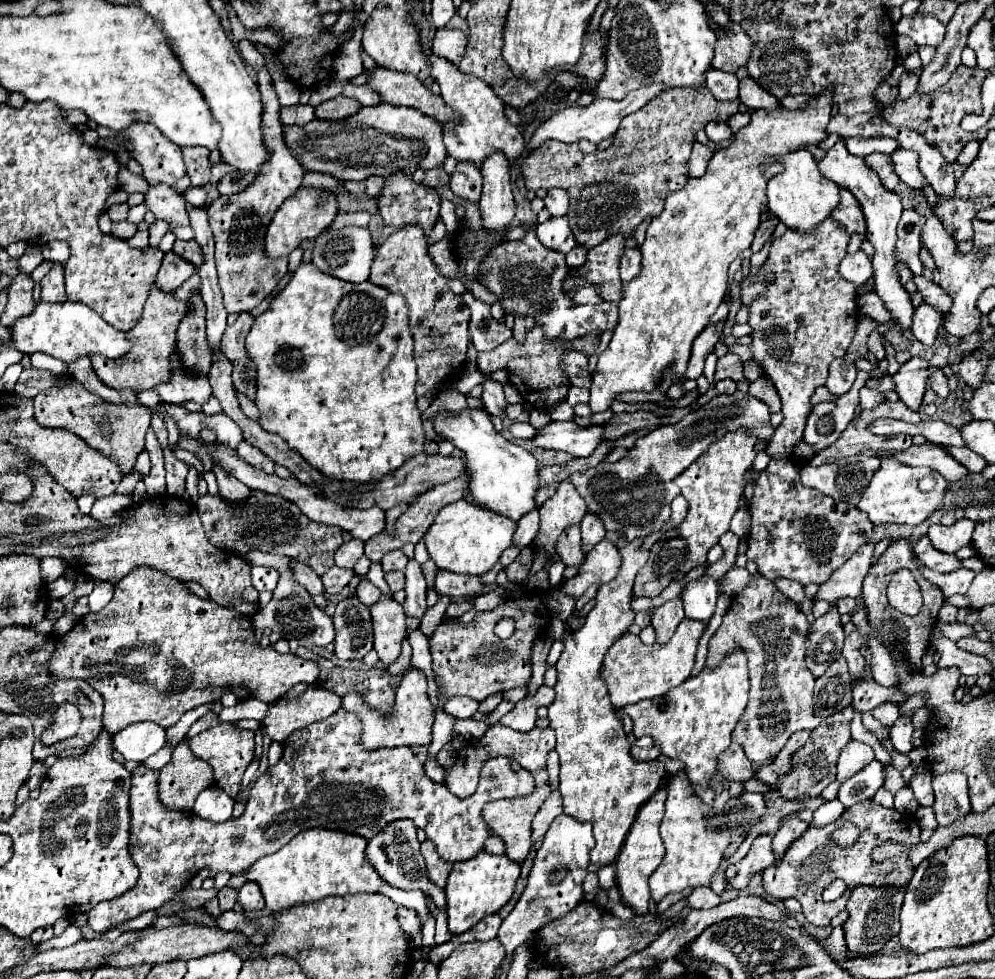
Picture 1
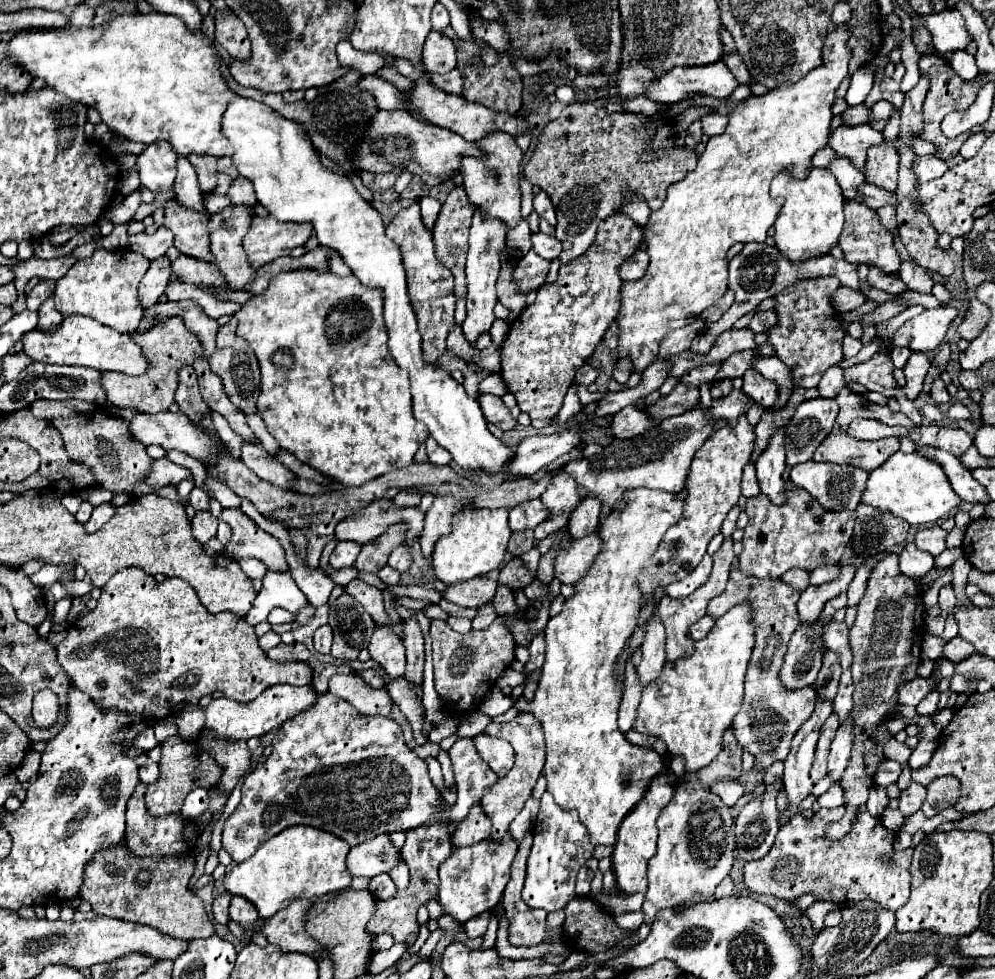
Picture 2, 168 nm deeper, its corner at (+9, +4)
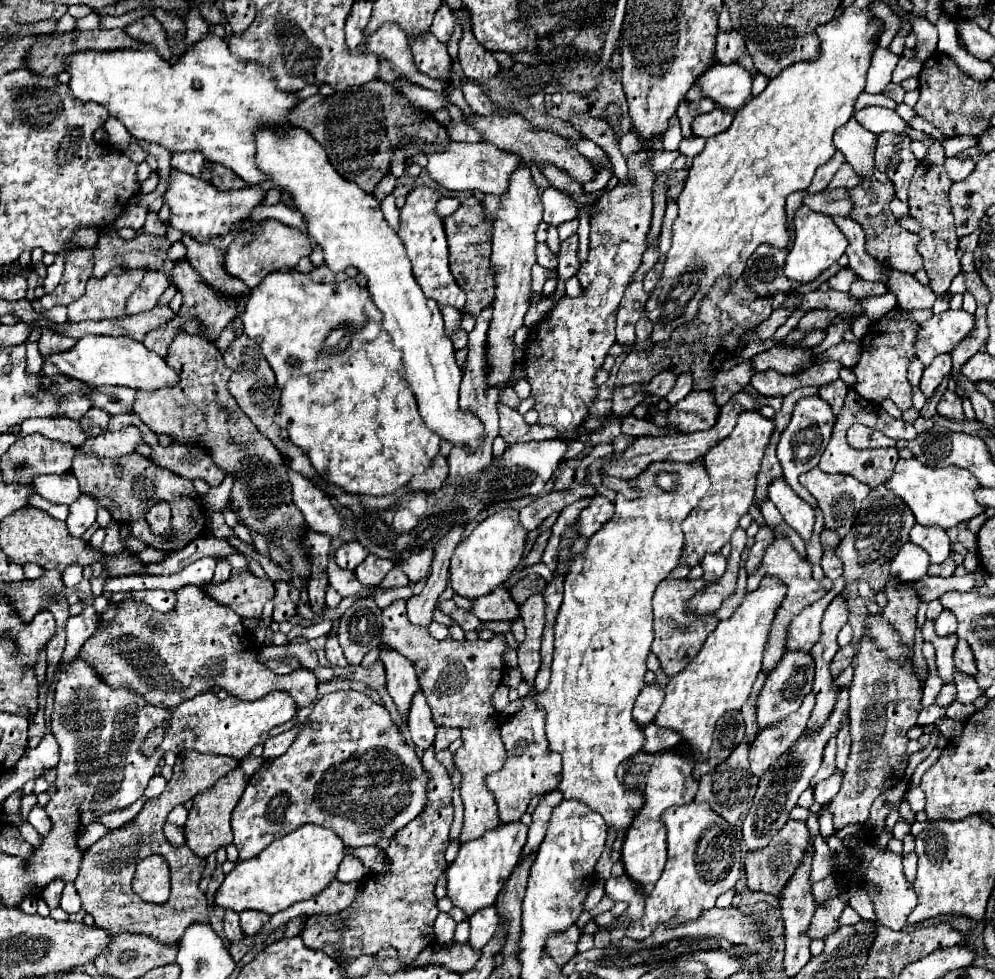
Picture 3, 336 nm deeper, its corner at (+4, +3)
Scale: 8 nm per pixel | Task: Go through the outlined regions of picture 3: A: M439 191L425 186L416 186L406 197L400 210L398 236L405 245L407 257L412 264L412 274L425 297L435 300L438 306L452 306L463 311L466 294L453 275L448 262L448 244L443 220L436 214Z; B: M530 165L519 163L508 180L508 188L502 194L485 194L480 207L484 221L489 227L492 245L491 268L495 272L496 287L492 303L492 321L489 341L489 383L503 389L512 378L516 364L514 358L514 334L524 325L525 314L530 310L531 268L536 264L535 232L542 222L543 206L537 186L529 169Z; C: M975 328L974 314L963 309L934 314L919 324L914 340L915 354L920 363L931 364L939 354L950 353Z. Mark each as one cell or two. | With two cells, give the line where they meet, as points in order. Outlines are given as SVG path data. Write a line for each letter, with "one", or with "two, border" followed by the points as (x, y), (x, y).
A: one
B: one
C: one

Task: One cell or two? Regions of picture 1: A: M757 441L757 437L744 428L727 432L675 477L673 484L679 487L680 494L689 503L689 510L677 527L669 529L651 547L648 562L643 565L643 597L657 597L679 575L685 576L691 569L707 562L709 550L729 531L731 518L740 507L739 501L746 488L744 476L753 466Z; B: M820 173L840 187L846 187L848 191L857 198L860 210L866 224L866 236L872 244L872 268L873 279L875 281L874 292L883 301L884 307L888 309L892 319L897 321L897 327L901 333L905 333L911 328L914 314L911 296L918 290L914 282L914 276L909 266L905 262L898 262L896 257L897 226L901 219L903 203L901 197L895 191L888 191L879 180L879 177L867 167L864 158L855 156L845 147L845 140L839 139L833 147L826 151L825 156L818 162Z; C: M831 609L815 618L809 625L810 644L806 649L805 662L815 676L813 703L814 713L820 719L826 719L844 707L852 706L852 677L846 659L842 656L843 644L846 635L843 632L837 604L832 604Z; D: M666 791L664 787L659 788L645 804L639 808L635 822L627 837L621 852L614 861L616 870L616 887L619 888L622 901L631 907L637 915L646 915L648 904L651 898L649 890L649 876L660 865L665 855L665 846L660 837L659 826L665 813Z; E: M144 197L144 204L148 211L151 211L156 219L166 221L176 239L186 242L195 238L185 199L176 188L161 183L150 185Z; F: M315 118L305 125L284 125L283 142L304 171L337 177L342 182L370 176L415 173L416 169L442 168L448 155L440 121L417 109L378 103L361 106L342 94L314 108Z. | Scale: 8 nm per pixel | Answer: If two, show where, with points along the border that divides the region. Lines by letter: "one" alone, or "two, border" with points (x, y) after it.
A: one
B: two, border (898, 262), (895, 265), (897, 274), (903, 284), (902, 286), (911, 295)
C: two, border (841, 657), (837, 658), (821, 674), (815, 677)
D: one
E: one
F: two, border (361, 106), (345, 118), (315, 118)

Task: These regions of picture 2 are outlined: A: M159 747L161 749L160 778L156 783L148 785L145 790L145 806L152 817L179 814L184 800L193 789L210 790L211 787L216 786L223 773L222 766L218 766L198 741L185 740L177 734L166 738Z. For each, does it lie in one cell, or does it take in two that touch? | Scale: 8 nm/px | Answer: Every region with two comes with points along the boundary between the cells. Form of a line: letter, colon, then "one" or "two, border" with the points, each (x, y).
A: one

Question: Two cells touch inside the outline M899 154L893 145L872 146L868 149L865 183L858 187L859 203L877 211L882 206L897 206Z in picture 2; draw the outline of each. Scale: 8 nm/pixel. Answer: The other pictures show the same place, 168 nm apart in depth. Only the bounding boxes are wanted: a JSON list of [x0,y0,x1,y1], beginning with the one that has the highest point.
[[865,145,899,192],[857,182,897,211]]

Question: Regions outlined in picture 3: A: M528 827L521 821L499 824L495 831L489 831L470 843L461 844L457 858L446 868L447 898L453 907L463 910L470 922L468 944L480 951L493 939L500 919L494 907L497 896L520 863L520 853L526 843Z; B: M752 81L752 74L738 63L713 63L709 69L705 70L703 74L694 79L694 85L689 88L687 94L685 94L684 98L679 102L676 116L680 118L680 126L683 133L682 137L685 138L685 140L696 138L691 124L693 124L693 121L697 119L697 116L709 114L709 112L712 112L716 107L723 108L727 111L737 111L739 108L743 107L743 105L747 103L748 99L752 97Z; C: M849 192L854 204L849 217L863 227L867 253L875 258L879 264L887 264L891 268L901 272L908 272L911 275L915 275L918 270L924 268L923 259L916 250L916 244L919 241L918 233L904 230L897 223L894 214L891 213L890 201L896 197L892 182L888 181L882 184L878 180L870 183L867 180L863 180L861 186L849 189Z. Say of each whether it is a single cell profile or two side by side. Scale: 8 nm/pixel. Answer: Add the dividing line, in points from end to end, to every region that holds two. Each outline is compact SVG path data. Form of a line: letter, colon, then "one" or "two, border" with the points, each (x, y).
A: two, border (493, 906), (482, 907), (467, 918)
B: two, border (693, 85), (705, 96), (716, 106)
C: one

